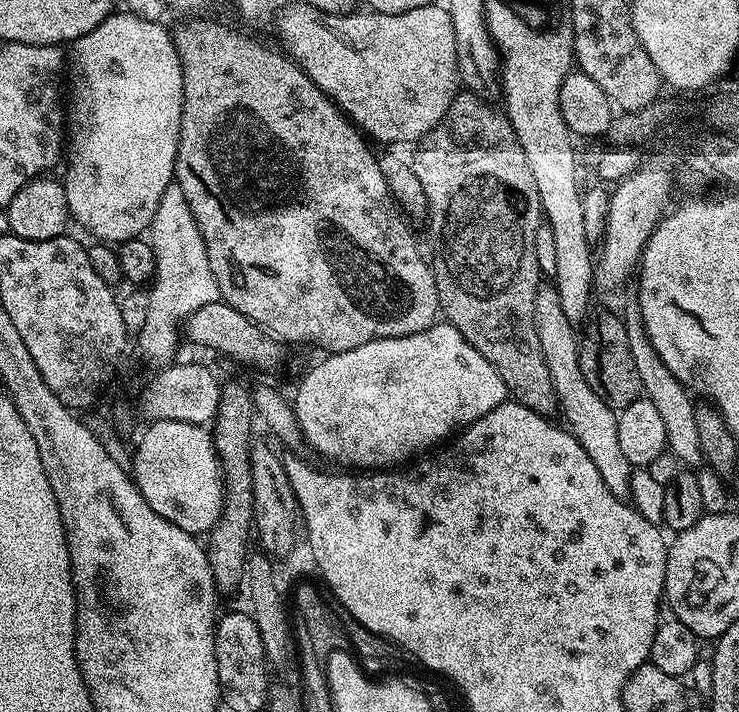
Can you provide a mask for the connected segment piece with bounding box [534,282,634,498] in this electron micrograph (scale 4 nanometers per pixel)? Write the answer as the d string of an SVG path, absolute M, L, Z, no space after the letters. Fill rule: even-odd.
M541 283L534 298L534 326L538 326L538 342L542 346L542 358L546 358L546 366L550 366L550 378L554 382L554 390L558 397L559 407L564 408L567 427L576 441L594 458L594 466L598 466L598 474L602 474L602 482L610 486L615 496L624 498L632 488L632 472L634 466L622 454L622 445L618 442L617 413L594 390L590 390L590 382L586 382L586 374L582 374L580 357L582 344L578 332L574 329L574 321L566 318L562 311L562 302L558 298L555 287L551 283Z

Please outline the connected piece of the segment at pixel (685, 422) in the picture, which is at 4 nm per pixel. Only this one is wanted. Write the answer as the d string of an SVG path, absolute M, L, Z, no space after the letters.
M632 298L625 302L622 323L630 346L630 358L634 358L634 366L638 366L638 378L643 395L650 402L654 402L663 424L666 425L667 451L673 452L680 460L681 465L696 466L692 465L696 463L699 465L702 460L702 446L698 442L697 405L692 404L693 397L690 395L689 389L685 388L680 380L674 378L674 374L670 374L670 370L666 370L666 364L662 362L662 358L658 358L658 350L654 350L654 342L650 342L650 338L646 334L639 299Z

